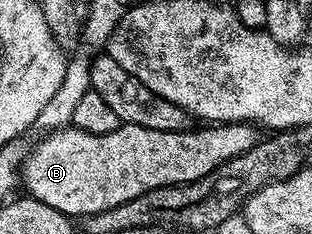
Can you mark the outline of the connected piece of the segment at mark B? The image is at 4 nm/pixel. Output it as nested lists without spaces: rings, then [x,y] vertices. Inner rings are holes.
[[[123,123],[112,133],[96,135],[86,134],[73,125],[61,127],[59,131],[45,134],[41,138],[43,140],[26,153],[20,183],[27,196],[50,205],[62,214],[89,217],[116,205],[124,205],[124,201],[132,201],[132,197],[140,197],[140,193],[196,181],[224,165],[224,161],[232,161],[232,157],[248,153],[248,149],[260,141],[259,132],[249,123],[219,123],[206,129],[210,131],[192,130],[161,132]]]

